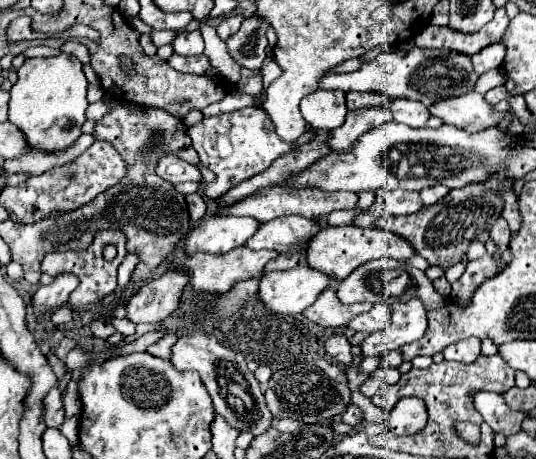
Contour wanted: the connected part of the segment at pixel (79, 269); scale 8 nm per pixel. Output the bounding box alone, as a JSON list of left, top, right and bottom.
[40,230,126,306]

